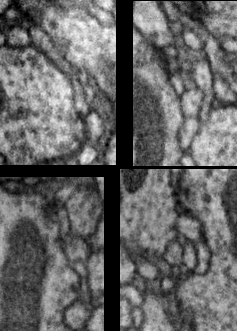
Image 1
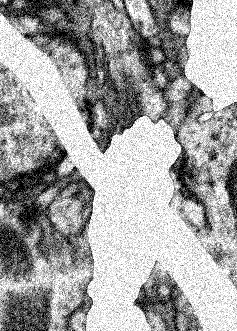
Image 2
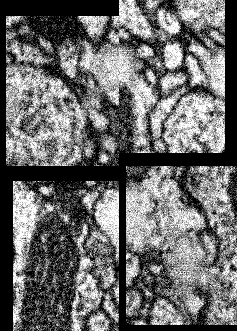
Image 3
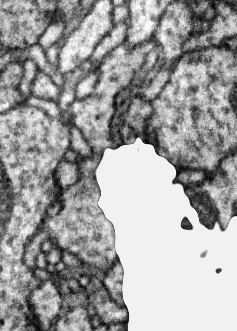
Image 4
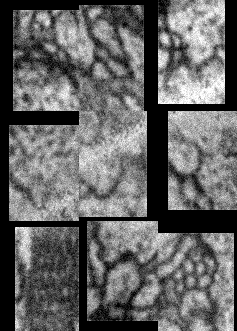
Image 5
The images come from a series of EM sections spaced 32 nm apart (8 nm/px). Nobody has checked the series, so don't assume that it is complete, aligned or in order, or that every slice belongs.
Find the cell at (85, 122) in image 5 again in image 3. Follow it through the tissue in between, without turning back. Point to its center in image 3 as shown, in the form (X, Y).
(99, 123)

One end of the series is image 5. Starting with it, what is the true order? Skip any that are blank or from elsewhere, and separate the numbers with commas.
5, 4, 3, 2, 1

